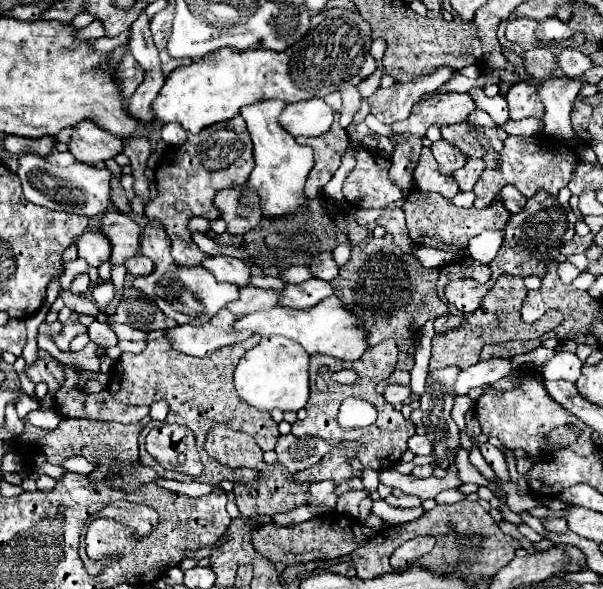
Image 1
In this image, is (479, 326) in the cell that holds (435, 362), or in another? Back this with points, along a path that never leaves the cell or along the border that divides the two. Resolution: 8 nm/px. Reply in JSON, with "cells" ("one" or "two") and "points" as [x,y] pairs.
{"cells":"one","points":[[460,352]]}

